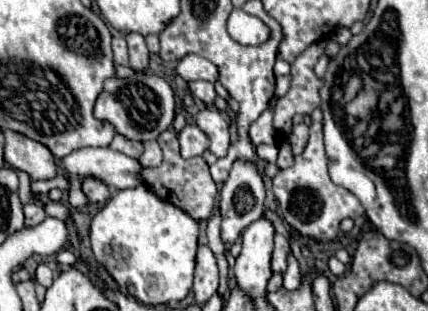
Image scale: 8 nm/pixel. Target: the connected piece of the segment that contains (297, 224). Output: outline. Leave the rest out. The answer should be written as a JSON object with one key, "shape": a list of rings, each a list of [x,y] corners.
{"shape":[[[315,109],[311,113],[311,125],[309,125],[309,143],[301,155],[295,157],[293,167],[281,169],[273,177],[273,191],[279,201],[281,215],[285,221],[295,227],[301,235],[313,237],[313,239],[325,239],[331,241],[339,233],[339,223],[345,217],[357,219],[363,215],[361,201],[347,191],[345,187],[335,185],[329,179],[327,173],[327,157],[323,149],[323,131],[321,131],[321,109]]]}

